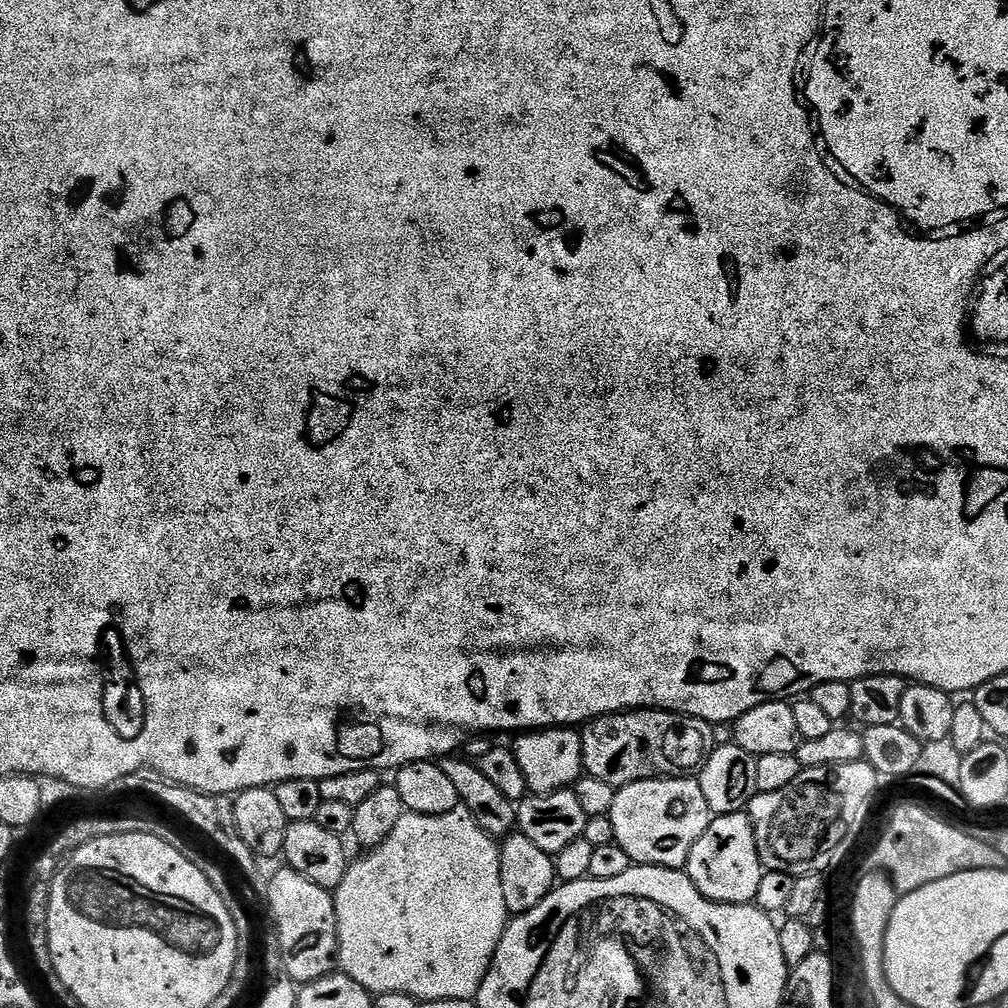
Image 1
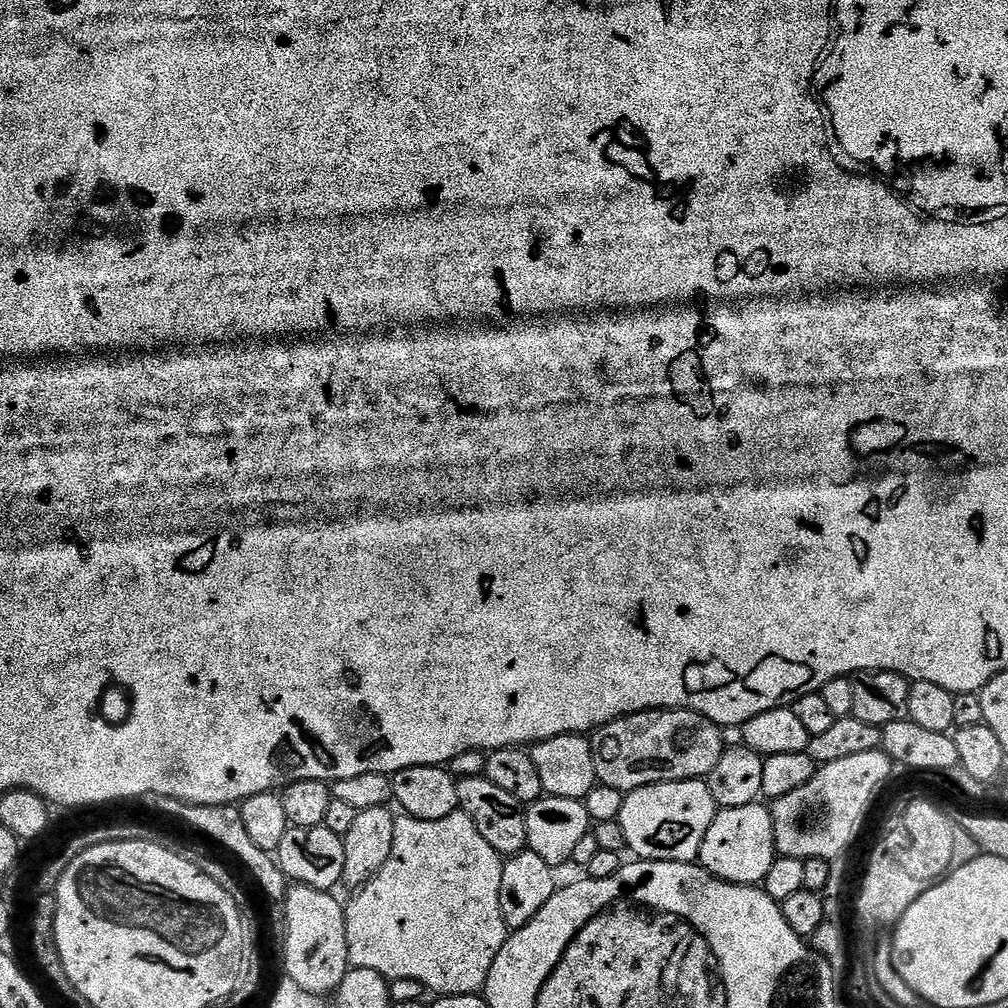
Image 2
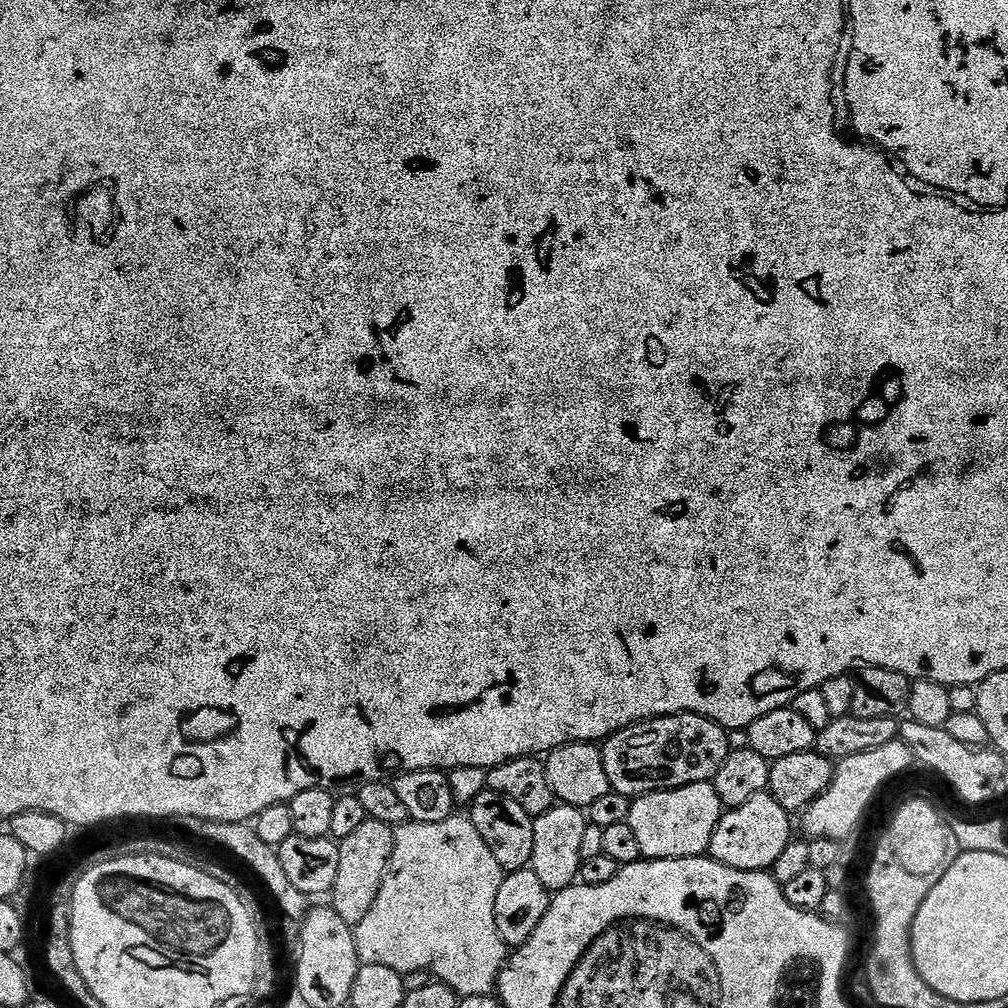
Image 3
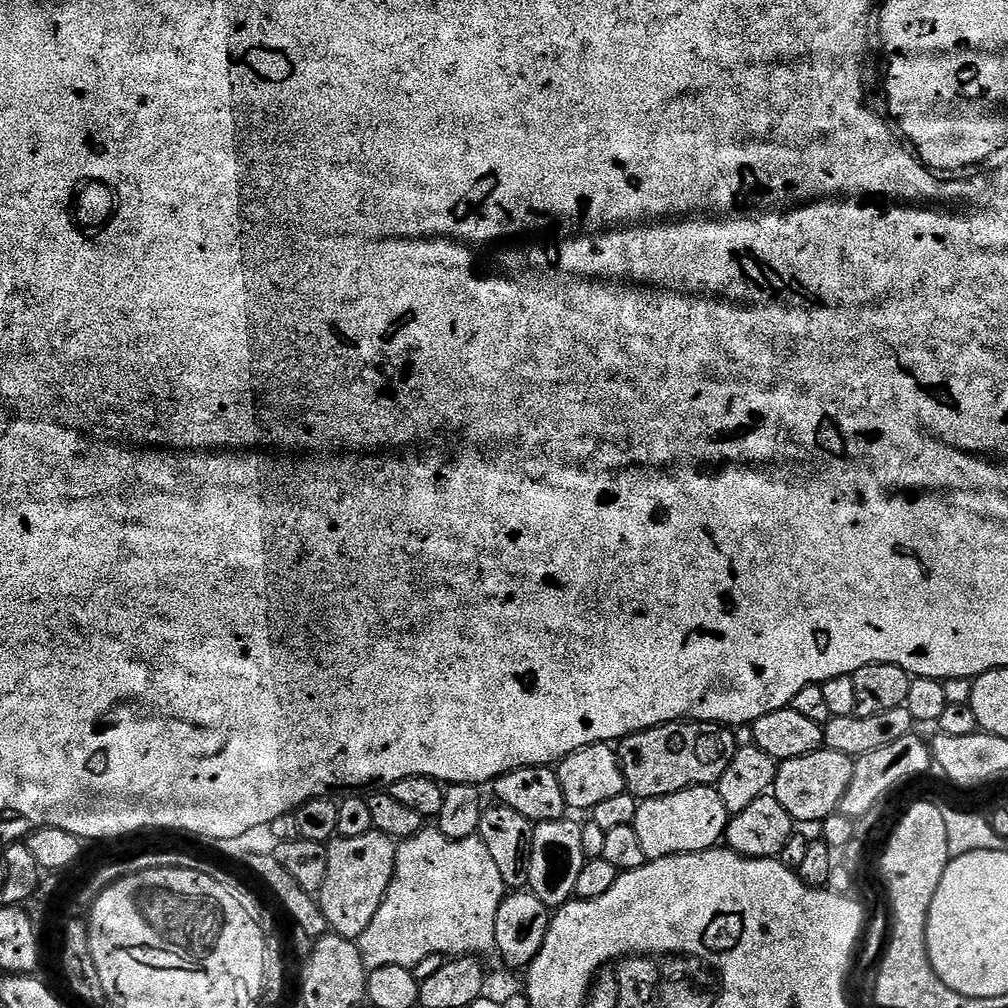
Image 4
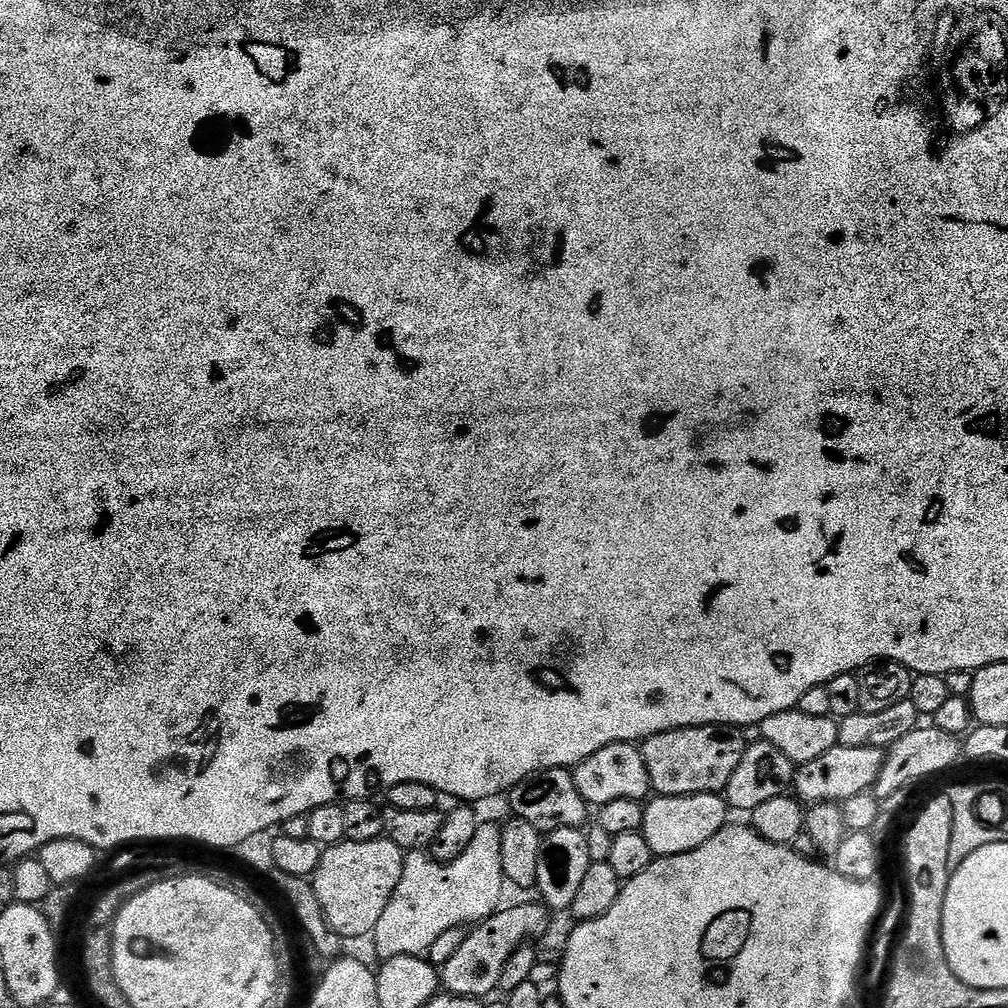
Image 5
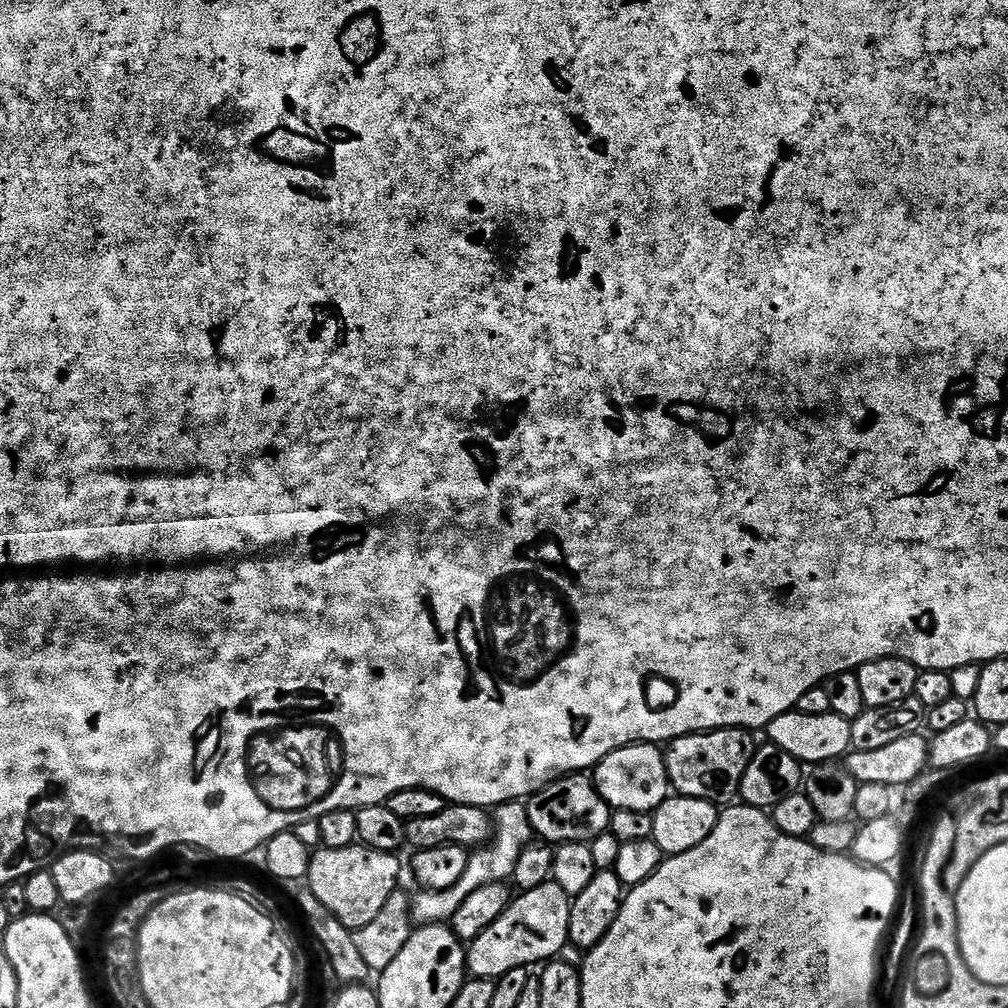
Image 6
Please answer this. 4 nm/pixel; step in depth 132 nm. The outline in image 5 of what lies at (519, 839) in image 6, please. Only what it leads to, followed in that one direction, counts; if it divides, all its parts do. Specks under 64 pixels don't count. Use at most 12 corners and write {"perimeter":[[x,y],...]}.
{"perimeter":[[501,825],[449,864],[407,853],[371,943],[423,957],[501,907]]}

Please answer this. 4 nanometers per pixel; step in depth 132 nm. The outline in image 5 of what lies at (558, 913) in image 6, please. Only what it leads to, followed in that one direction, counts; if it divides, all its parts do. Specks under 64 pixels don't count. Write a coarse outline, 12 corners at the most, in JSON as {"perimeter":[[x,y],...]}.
{"perimeter":[[543,903],[501,907],[439,969],[449,996],[485,998],[510,954],[548,928]]}

